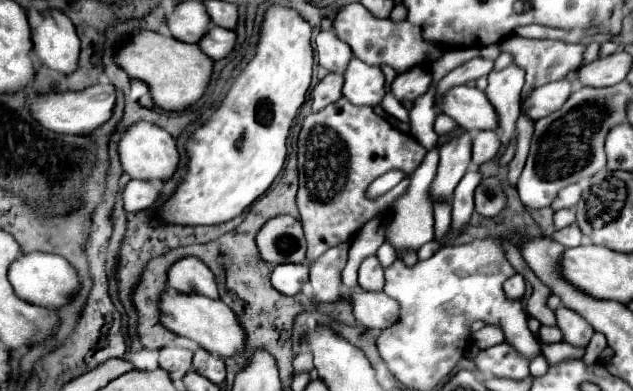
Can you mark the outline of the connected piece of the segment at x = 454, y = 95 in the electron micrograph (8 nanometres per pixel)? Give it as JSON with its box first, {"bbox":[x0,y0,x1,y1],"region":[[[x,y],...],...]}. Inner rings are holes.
{"bbox":[435,86,497,130],"region":[[[453,86],[435,100],[441,114],[447,114],[465,130],[495,130],[497,114],[485,92],[471,86]]]}

